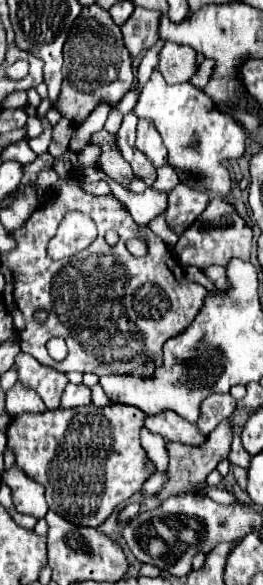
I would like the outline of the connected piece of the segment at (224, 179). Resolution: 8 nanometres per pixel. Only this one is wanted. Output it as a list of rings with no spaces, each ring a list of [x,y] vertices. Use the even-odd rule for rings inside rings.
[[[154,70],[140,92],[134,112],[140,118],[152,118],[156,130],[164,140],[164,146],[168,148],[170,166],[198,174],[198,186],[202,190],[210,190],[220,196],[226,196],[230,192],[232,180],[228,168],[222,164],[222,158],[240,158],[244,154],[246,132],[228,114],[218,112],[216,104],[202,90],[190,82],[170,86],[162,80],[162,74]]]

